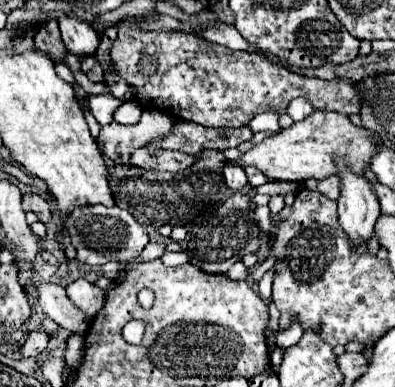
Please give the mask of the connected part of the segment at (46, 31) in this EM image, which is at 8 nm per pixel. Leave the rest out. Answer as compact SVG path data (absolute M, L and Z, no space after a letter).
M56 20L46 22L38 30L34 42L36 42L36 50L48 54L54 62L64 62L66 60L66 48L64 48L64 42L60 38L60 28L58 28Z

